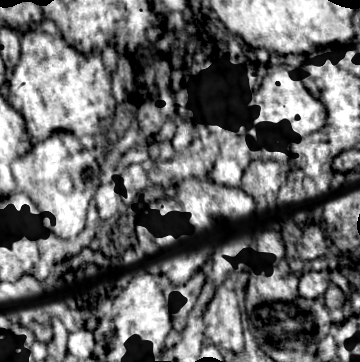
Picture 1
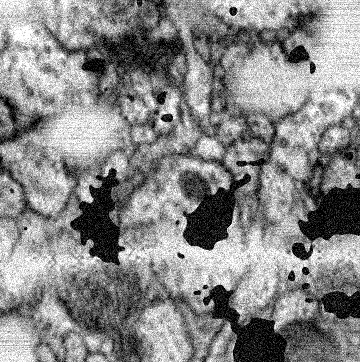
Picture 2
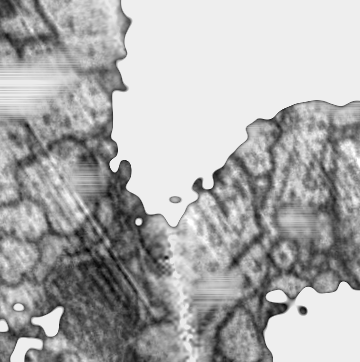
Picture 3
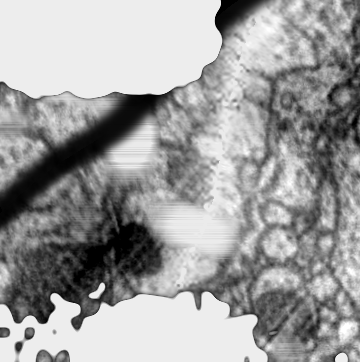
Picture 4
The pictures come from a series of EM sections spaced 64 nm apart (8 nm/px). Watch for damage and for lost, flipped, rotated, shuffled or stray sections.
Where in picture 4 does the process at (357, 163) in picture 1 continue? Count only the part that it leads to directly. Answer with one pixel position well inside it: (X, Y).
(345, 96)

